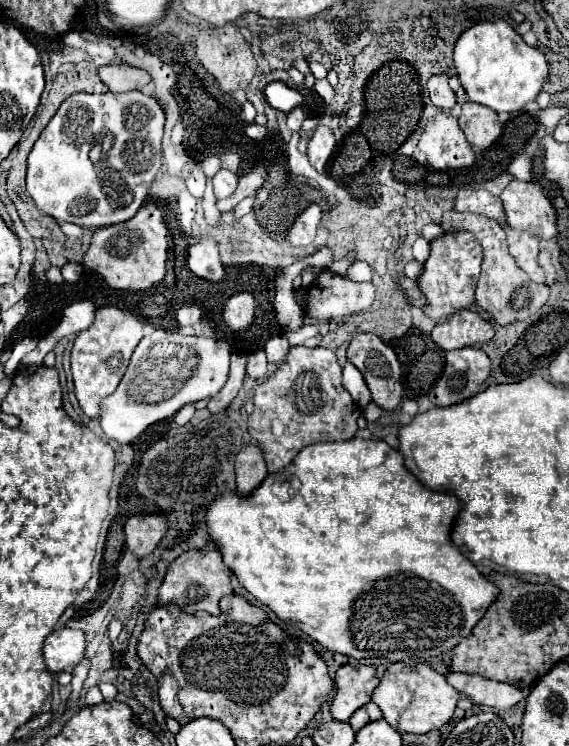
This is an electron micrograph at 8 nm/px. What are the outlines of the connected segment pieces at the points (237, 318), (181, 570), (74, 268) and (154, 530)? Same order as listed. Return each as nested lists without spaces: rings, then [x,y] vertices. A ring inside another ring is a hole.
[[[236,293],[224,307],[224,323],[234,331],[246,329],[255,316],[255,299],[250,293]]]
[[[216,549],[186,551],[168,567],[164,583],[160,587],[160,603],[176,603],[184,613],[208,611],[212,615],[218,615],[218,601],[226,595],[232,595],[230,577],[232,571],[224,565],[222,555]]]
[[[66,263],[66,265],[62,267],[62,275],[64,275],[66,283],[78,283],[82,271],[84,271],[82,265],[74,265],[74,263]]]
[[[148,515],[148,517],[132,517],[128,519],[124,533],[128,549],[138,555],[146,557],[154,551],[154,547],[162,541],[168,531],[168,521],[164,515]]]

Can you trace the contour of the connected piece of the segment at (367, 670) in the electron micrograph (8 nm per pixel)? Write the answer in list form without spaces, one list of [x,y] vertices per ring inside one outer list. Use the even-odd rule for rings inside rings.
[[[342,665],[336,671],[338,693],[330,705],[330,713],[336,721],[348,721],[350,715],[366,705],[372,697],[372,691],[378,687],[386,667],[368,667],[368,665]]]

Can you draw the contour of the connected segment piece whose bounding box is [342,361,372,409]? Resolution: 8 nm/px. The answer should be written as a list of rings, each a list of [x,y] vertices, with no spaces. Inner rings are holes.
[[[350,361],[344,363],[342,385],[344,385],[344,389],[352,395],[352,399],[358,403],[360,409],[364,409],[364,407],[372,401],[372,399],[370,399],[370,391],[368,391],[368,387],[366,387],[366,383],[364,383],[362,373],[360,373]]]

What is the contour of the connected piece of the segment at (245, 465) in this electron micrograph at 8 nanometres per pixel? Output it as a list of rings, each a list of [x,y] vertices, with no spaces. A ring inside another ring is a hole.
[[[248,445],[236,457],[236,485],[242,497],[248,497],[268,475],[264,457],[256,445]]]

